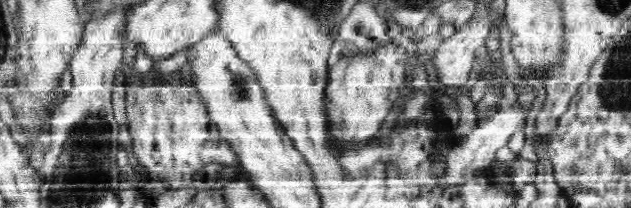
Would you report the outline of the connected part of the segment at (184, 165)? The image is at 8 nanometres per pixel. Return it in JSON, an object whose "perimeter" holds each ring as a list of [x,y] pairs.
{"perimeter":[[[149,73],[141,85],[136,86],[136,82],[130,77],[127,84],[127,124],[134,138],[133,152],[150,178],[161,176],[169,184],[168,189],[178,189],[192,186],[192,174],[204,164],[236,165],[236,153],[218,136],[218,129],[210,124],[195,89],[184,84],[179,74],[170,84],[154,85]]]}

